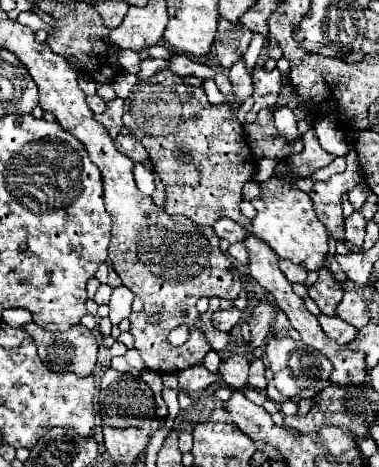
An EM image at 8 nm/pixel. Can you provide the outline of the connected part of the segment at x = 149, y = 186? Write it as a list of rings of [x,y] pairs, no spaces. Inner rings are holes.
[[[136,165],[134,167],[134,179],[136,179],[138,189],[144,195],[152,195],[152,191],[154,191],[154,177],[152,177],[152,173],[144,165]]]

